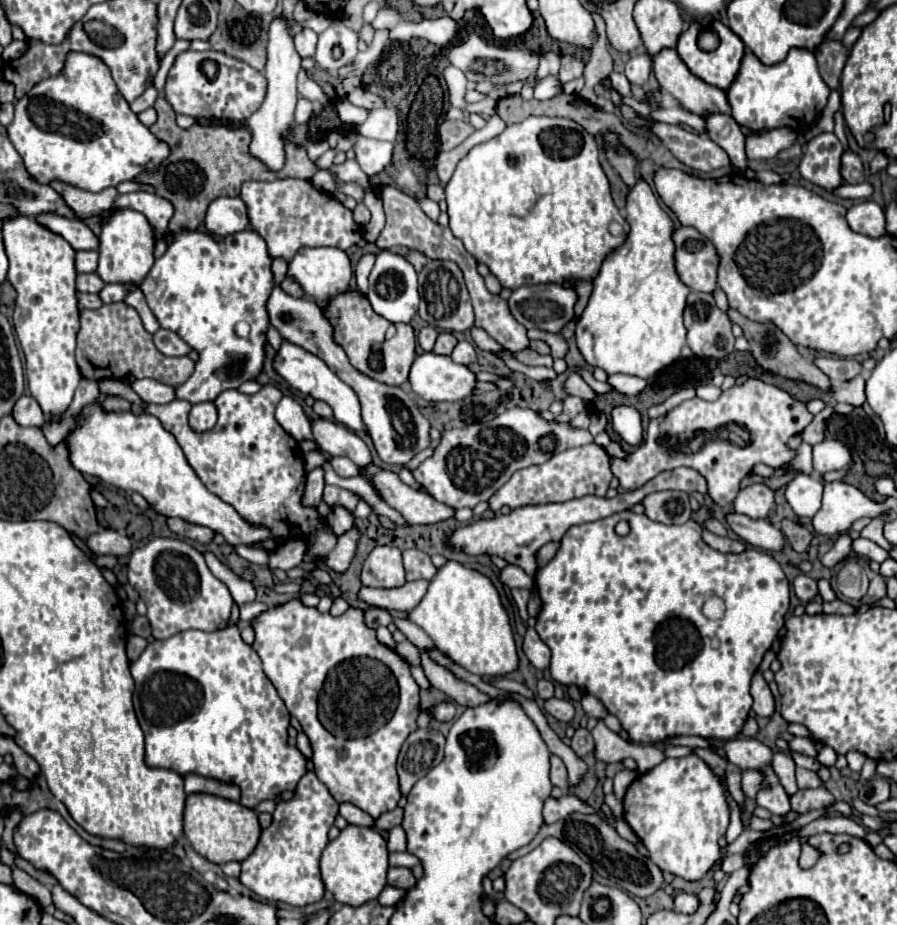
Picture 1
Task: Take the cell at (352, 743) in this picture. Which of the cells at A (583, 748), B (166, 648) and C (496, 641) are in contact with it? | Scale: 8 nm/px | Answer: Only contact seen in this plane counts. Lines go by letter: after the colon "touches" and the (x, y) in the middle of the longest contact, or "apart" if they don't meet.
A: apart
B: touches (271, 680)
C: apart

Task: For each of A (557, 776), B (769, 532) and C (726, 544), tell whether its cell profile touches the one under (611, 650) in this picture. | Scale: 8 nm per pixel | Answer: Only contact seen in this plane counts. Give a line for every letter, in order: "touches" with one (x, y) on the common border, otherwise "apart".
A: apart
B: touches (759, 548)
C: touches (718, 550)

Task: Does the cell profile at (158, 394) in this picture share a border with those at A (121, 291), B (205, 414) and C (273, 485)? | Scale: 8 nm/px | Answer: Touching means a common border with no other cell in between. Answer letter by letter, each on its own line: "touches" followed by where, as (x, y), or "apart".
A: apart
B: apart
C: touches (161, 404)

